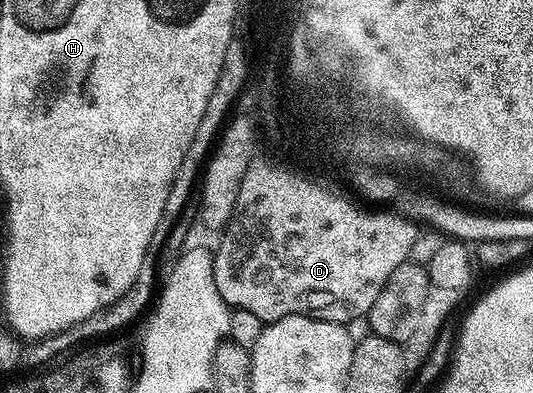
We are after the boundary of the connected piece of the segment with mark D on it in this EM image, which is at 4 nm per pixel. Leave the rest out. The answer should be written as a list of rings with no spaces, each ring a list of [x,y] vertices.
[[[255,159],[239,183],[235,211],[220,234],[221,242],[213,253],[215,287],[233,309],[251,311],[263,323],[278,321],[287,315],[303,315],[340,325],[368,318],[383,283],[391,279],[395,267],[406,264],[411,243],[419,232],[413,221],[396,211],[384,213],[381,207],[366,207],[348,201],[341,193],[332,193],[273,161]]]

